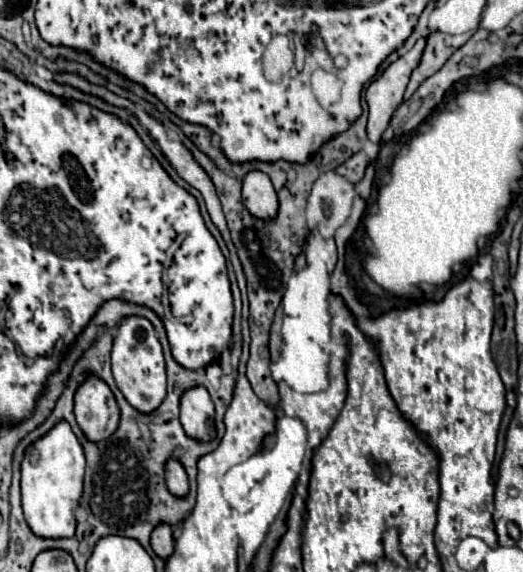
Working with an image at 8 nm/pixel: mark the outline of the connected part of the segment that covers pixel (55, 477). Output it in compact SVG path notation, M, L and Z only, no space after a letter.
M67 421L57 423L45 437L27 449L21 465L21 501L25 519L37 537L63 539L75 535L75 509L83 495L85 455Z

